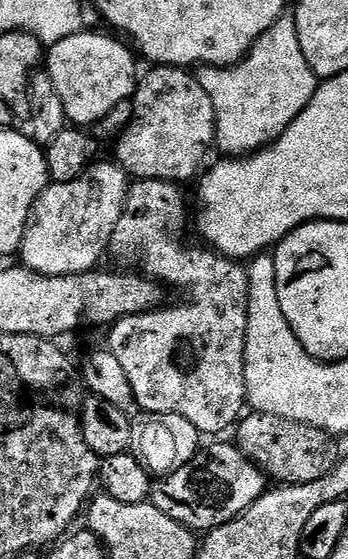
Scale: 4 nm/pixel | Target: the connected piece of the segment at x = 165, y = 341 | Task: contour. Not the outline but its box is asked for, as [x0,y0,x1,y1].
[109,180,249,434]

